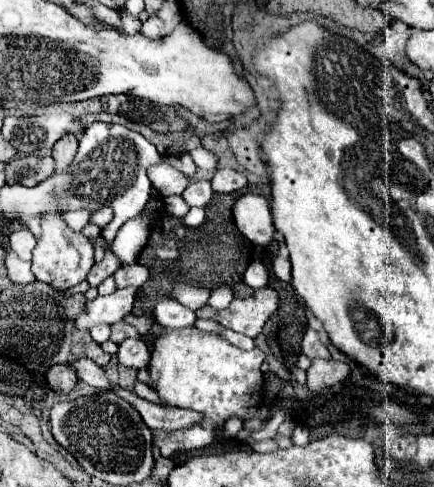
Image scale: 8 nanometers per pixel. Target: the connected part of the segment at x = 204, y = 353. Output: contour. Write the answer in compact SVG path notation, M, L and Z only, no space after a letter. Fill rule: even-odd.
M197 327L167 329L155 339L151 365L149 365L149 387L153 387L163 401L175 407L187 407L205 415L205 419L191 427L175 433L159 431L155 435L155 445L161 449L163 457L171 457L177 451L203 449L217 439L217 427L223 425L229 417L245 417L249 407L261 405L261 385L263 373L261 365L265 353L261 349L243 351L231 345L227 339L199 331Z

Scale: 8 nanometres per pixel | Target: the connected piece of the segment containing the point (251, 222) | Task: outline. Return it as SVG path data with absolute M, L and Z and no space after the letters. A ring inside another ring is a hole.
M243 195L233 205L237 229L255 245L267 247L273 241L275 227L271 221L271 207L261 195Z

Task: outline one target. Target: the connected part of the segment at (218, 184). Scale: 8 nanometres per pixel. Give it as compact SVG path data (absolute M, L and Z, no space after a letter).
M217 169L211 183L213 183L213 191L217 193L235 193L247 185L247 177L233 169Z

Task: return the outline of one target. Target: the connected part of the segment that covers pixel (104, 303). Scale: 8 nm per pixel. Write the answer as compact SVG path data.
M125 287L117 289L111 295L97 297L95 301L89 301L83 309L83 313L77 317L77 329L91 329L93 325L99 323L117 323L123 321L125 315L131 313L133 303L135 303L137 287Z

